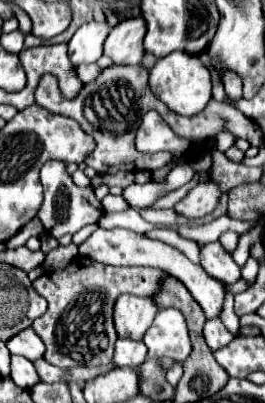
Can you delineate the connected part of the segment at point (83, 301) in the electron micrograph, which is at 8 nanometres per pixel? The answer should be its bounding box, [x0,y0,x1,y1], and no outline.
[32,256,168,368]

